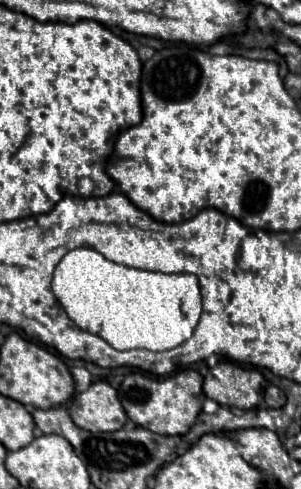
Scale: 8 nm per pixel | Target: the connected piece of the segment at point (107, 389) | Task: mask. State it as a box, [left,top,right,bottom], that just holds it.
[70,382,128,432]

